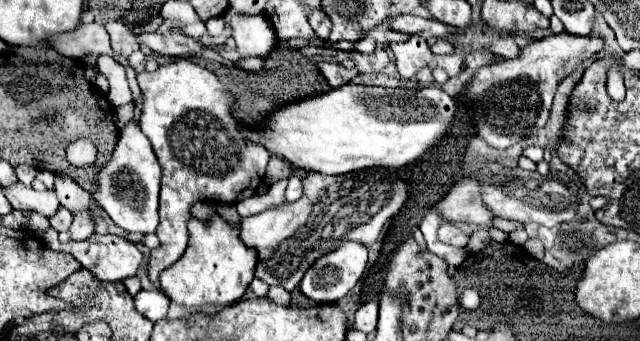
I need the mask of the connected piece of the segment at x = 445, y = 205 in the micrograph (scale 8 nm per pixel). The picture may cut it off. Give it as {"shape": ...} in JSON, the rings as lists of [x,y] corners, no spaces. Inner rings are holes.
{"shape":[[[460,180],[446,198],[438,202],[438,210],[444,222],[470,222],[480,226],[492,226],[496,214],[488,212],[482,202],[482,184],[478,180]]]}

